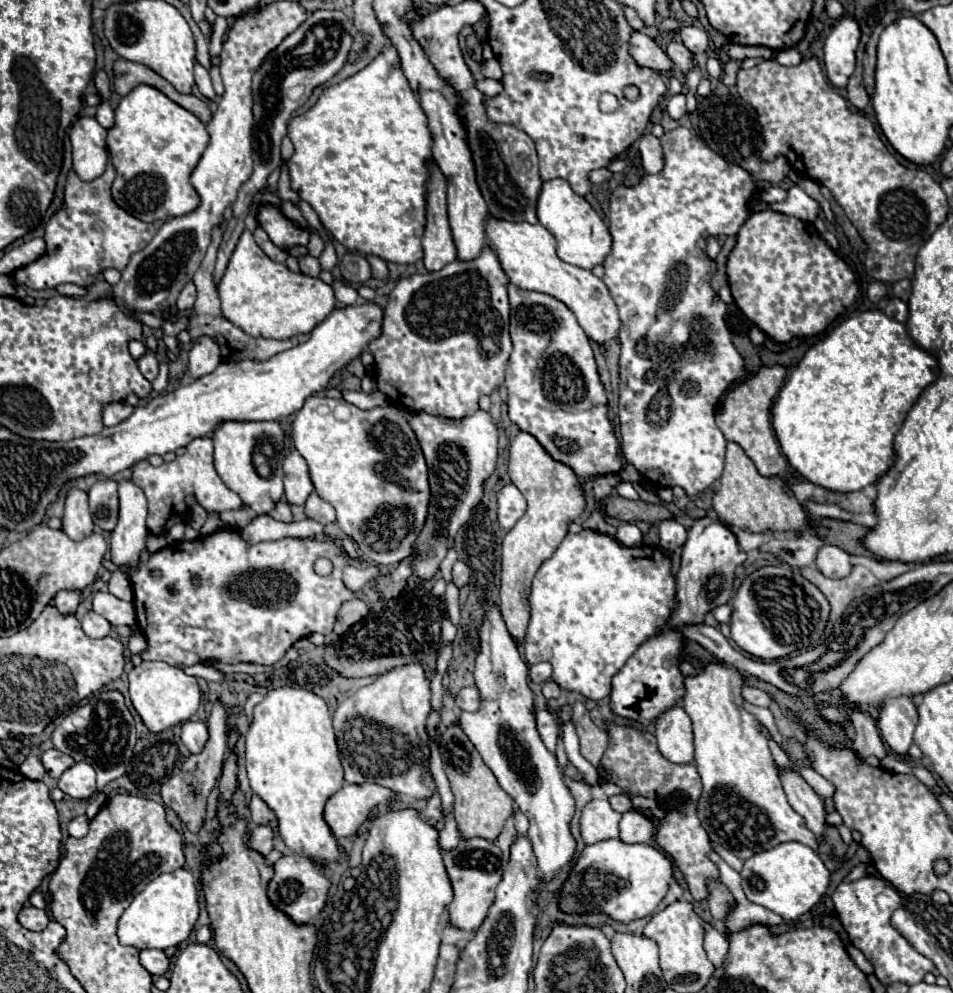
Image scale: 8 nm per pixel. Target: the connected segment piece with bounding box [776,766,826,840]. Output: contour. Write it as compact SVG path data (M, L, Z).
M776 766L784 792L788 796L790 806L806 820L806 826L816 834L818 840L824 840L822 832L824 832L824 804L820 800L820 796L808 786L808 782L790 766L786 770L780 770Z

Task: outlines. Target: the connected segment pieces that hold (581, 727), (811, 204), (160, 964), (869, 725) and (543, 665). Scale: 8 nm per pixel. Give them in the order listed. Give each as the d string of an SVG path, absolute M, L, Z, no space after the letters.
M576 702L572 706L572 722L576 726L576 734L580 738L580 754L592 762L594 766L598 766L606 746L608 746L608 736L604 734L604 730L600 730L588 716L588 710L582 702Z
M792 186L788 190L788 198L784 202L776 202L776 204L764 204L764 202L756 202L754 210L764 210L764 208L772 208L776 212L800 218L804 222L814 222L820 214L820 204L810 198L800 186Z
M142 950L140 952L140 964L150 974L162 976L162 974L166 974L166 970L170 966L170 960L168 960L168 956L162 950Z
M848 708L848 716L850 716L854 730L856 730L854 752L858 754L858 758L864 760L868 756L876 756L878 760L882 760L888 752L886 752L886 746L882 742L882 736L878 732L874 718L866 716L858 708Z
M540 662L540 664L534 664L532 670L530 670L530 676L532 676L532 682L546 682L552 674L552 666L548 662Z

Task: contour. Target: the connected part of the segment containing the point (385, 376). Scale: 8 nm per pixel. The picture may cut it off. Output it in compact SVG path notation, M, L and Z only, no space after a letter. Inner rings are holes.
M488 246L470 262L454 260L438 272L414 274L396 284L384 308L382 332L368 346L374 356L378 388L392 404L444 418L466 418L478 410L482 394L492 394L494 388L504 384L504 370L512 352L506 286L508 278L500 268L496 252Z

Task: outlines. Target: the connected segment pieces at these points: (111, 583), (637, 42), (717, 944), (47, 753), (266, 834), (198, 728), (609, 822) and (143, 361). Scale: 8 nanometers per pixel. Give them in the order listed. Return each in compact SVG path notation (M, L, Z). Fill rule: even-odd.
M117 569L112 573L110 580L108 581L109 592L121 600L131 602L133 601L133 590L129 579L123 576L123 572Z
M632 32L628 52L638 66L646 66L652 70L672 70L672 60L666 56L666 52L642 32Z
M704 922L704 932L706 932L706 936L704 936L704 948L708 952L710 962L714 966L722 966L724 956L728 952L728 940L718 930L714 930L708 922Z
M56 748L44 750L40 758L42 758L42 764L44 764L44 768L46 768L46 774L52 776L52 778L60 778L62 772L68 770L68 768L74 764L74 760L72 760L70 756L58 752Z
M258 826L258 828L250 834L250 838L246 840L246 846L266 858L268 852L272 850L272 828L268 828L268 826Z
M186 722L182 726L182 742L192 754L202 752L202 746L206 744L206 738L208 738L206 722Z
M592 800L580 814L580 836L584 844L596 844L602 840L618 838L620 814L612 810L608 800Z
M150 352L138 360L138 368L140 368L140 372L142 372L144 378L150 380L150 382L156 380L156 376L158 376L158 366L160 366L160 364L158 364L156 356L150 354Z

